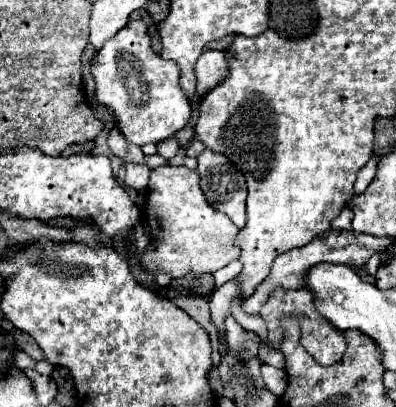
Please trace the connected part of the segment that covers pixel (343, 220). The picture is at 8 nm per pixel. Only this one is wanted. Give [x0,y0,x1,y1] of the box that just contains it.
[330,205,354,231]

